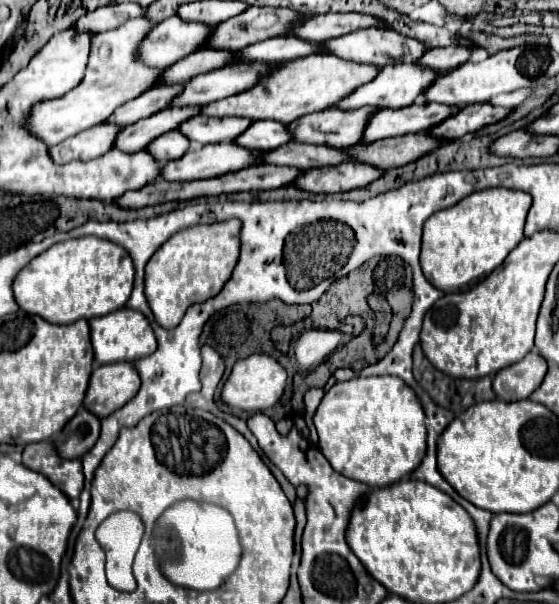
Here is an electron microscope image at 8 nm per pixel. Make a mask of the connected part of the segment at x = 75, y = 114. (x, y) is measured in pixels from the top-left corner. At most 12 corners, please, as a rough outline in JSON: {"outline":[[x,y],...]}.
{"outline":[[152,23],[94,33],[86,75],[32,105],[24,129],[56,145],[150,89],[134,61]]}

